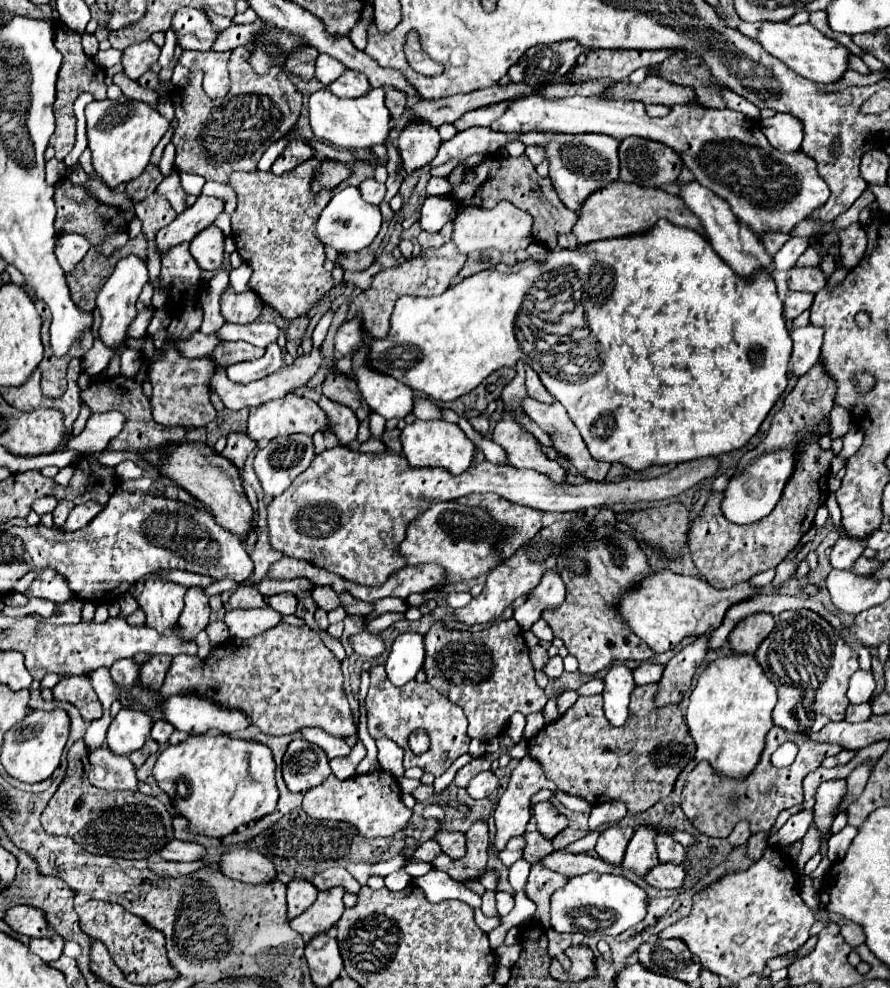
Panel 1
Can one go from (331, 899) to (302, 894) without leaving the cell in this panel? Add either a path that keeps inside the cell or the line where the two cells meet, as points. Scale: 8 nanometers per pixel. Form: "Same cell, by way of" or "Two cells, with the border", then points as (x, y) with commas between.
Two cells, with the border (290, 920), (293, 920), (295, 917), (301, 916), (301, 913), (304, 913), (316, 901), (317, 895), (320, 892)

